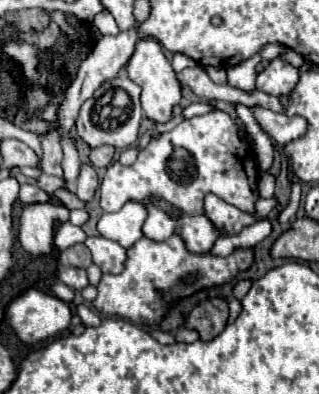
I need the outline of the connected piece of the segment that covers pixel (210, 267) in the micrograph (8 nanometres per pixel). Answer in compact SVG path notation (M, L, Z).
M171 236L165 242L141 238L127 252L129 260L125 262L125 270L121 274L103 274L93 306L103 316L119 316L141 326L159 322L171 300L191 296L193 292L213 284L229 282L253 260L253 250L237 250L227 258L215 258L211 254L191 254L179 236Z

